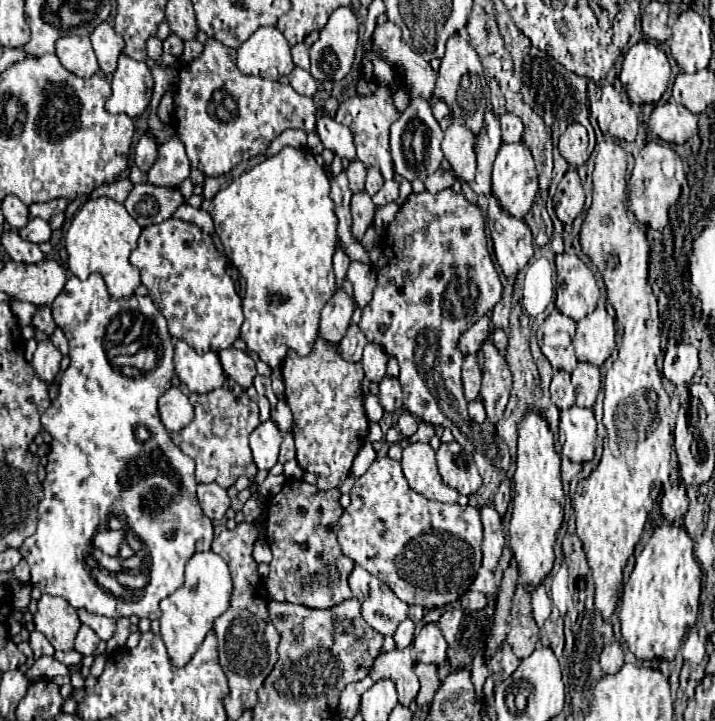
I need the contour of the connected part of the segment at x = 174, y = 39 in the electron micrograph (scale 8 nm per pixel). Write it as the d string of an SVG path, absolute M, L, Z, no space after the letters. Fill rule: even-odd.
M169 36L165 42L163 42L163 50L167 52L167 54L173 54L175 58L181 58L181 54L183 54L183 40L179 38L179 36Z

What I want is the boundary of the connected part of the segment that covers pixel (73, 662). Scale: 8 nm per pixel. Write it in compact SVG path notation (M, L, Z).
M71 650L71 652L55 652L55 658L59 662L63 662L63 664L67 664L67 666L77 666L83 660L83 656L79 652L75 652L75 650Z

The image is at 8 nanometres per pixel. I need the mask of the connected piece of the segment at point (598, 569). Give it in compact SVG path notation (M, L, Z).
M592 116L590 122L596 135L595 168L593 171L592 204L587 210L585 222L581 226L581 246L591 258L597 270L603 274L607 286L607 300L613 304L616 320L623 324L623 342L619 348L619 358L605 372L603 382L603 424L607 428L607 442L603 446L603 456L597 468L579 482L573 508L577 520L577 536L583 542L587 562L593 568L595 578L595 608L599 612L613 612L619 600L619 588L623 584L621 572L633 554L635 544L641 538L643 526L647 522L647 508L653 508L655 500L672 487L670 482L670 457L673 446L673 432L669 426L669 394L665 392L661 374L657 370L657 356L661 349L661 322L658 302L648 282L649 244L645 232L637 228L635 222L627 218L627 154L613 140L605 141L598 122Z

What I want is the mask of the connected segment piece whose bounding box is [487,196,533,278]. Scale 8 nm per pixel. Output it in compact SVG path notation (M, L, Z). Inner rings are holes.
M489 196L487 222L493 238L495 258L507 278L515 278L521 268L533 256L533 236L523 220L513 220L513 216L505 216L501 206L493 196Z

